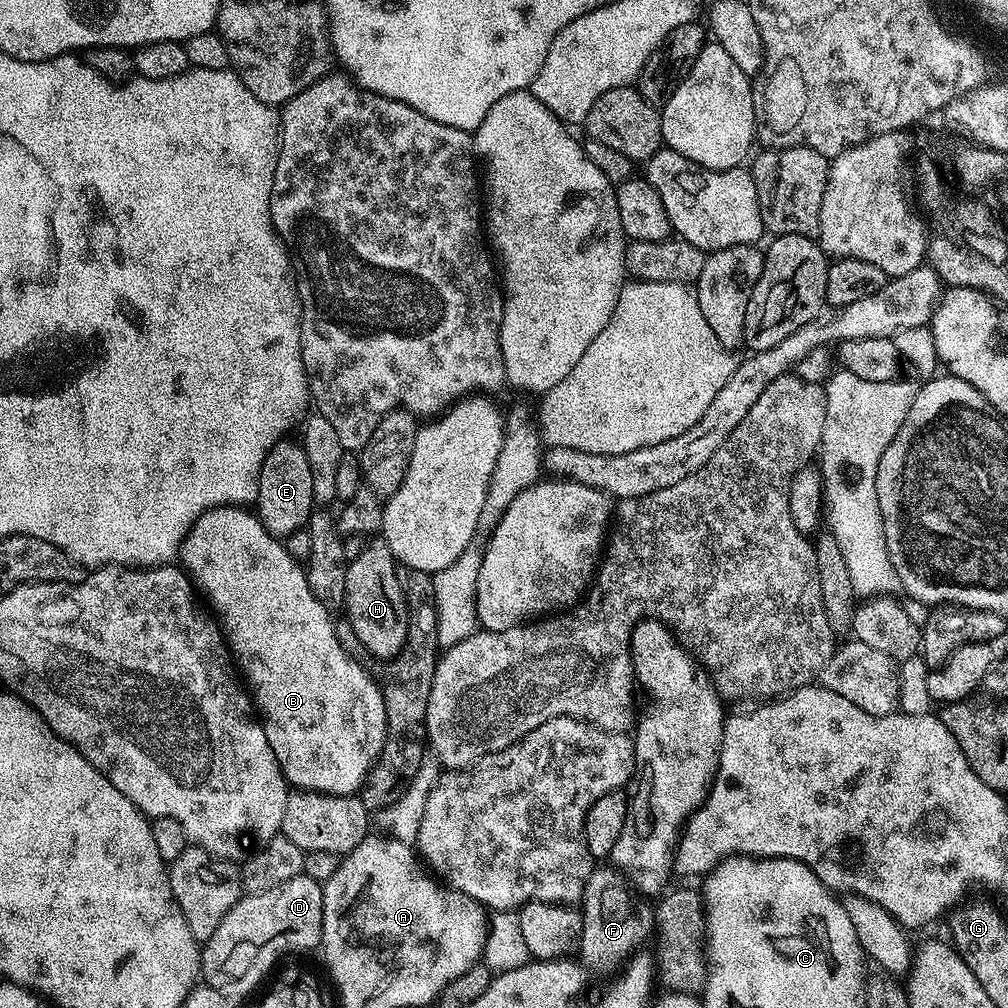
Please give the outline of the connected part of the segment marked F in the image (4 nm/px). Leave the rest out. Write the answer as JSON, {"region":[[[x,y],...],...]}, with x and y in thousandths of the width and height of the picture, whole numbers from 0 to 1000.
{"region":[[[607,859],[588,860],[579,880],[577,927],[573,934],[573,952],[580,961],[611,964],[649,925],[649,901],[629,884],[619,869]]]}

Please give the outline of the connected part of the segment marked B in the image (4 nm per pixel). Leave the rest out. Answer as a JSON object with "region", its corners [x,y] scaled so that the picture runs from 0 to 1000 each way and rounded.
{"region":[[[242,502],[209,504],[204,510],[200,510],[200,514],[196,514],[196,518],[192,518],[192,522],[185,530],[183,541],[179,543],[177,556],[182,566],[187,568],[192,576],[193,582],[201,588],[204,595],[204,590],[206,590],[205,598],[221,626],[233,658],[248,684],[248,689],[260,711],[260,717],[264,724],[264,736],[268,736],[268,744],[272,744],[272,752],[276,752],[276,760],[280,764],[283,774],[294,784],[323,786],[329,790],[348,790],[356,787],[357,779],[365,771],[367,763],[373,759],[377,747],[381,745],[381,736],[385,732],[385,701],[381,698],[381,690],[377,687],[376,678],[370,674],[367,667],[364,667],[366,664],[362,660],[354,658],[353,655],[346,655],[343,647],[339,645],[333,632],[330,612],[325,612],[326,604],[315,593],[312,593],[306,580],[303,564],[282,545],[281,539],[275,533],[266,529],[264,522],[253,507]]]}

